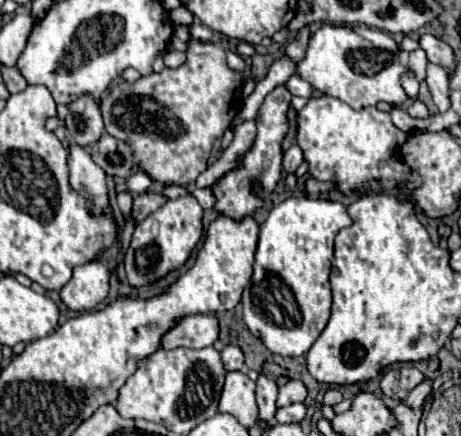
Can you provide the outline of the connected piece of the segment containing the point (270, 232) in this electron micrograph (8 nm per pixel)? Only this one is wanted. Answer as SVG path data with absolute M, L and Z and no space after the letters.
M290 197L276 205L260 225L250 305L244 305L244 321L272 353L282 357L304 355L324 331L332 305L328 275L334 237L350 223L352 219L340 201Z

